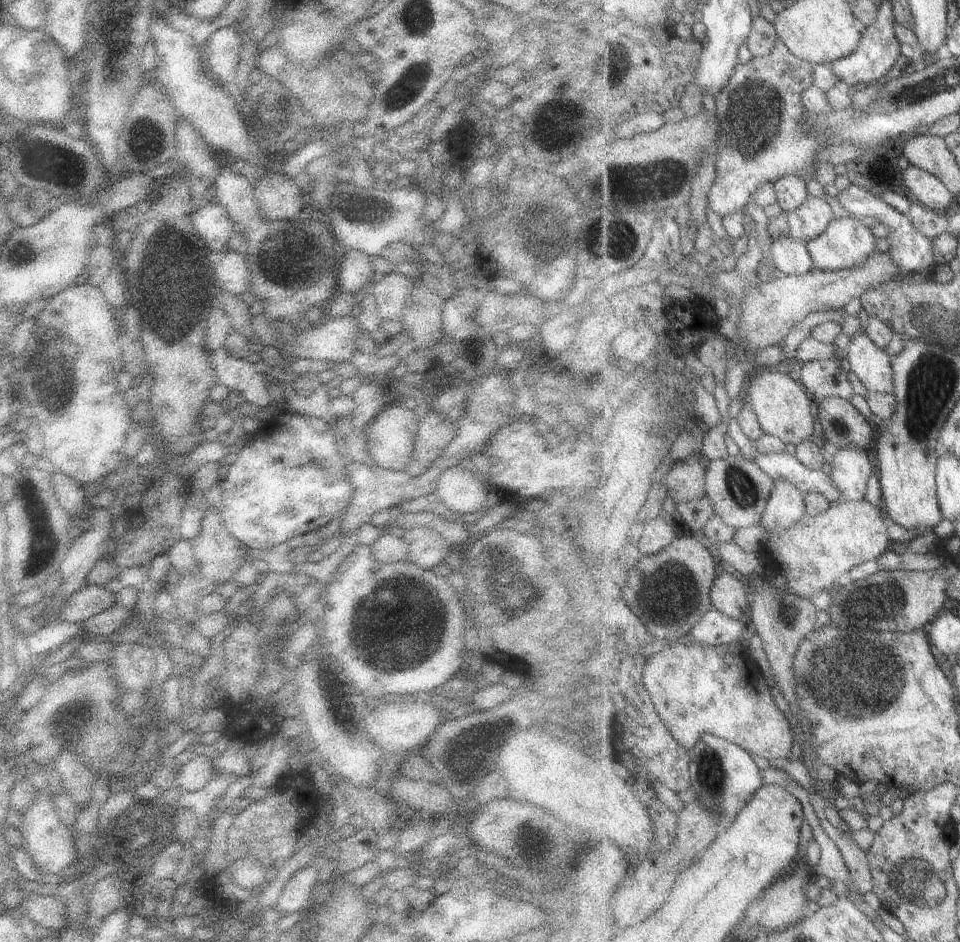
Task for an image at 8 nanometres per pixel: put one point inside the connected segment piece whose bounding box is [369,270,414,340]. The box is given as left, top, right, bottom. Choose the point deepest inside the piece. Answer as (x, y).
(391, 290)

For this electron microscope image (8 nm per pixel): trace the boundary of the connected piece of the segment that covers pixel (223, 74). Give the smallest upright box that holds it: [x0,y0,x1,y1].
[206,24,242,88]

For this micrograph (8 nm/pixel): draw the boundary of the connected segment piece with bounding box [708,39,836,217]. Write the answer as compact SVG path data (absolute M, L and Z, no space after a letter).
M779 39L772 54L763 57L753 57L747 63L741 63L730 79L716 96L717 109L721 128L719 130L716 182L709 192L709 202L712 211L720 216L728 216L734 212L743 211L744 206L766 183L774 183L786 175L798 175L806 180L816 179L819 174L817 156L833 144L833 138L824 131L810 128L804 122L806 106L802 102L802 92L814 84L814 68L816 64L795 55L790 47Z

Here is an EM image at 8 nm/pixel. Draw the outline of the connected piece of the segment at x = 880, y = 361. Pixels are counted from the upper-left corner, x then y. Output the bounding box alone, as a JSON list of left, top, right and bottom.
[847,333,895,392]

